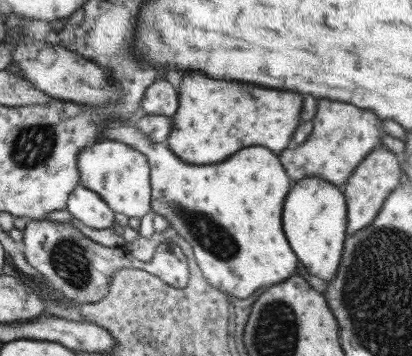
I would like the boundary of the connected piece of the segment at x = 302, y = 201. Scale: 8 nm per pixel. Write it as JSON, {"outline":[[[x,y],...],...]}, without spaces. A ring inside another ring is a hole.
{"outline":[[[303,178],[293,183],[293,188],[286,199],[286,234],[290,234],[289,240],[298,258],[302,258],[302,264],[306,266],[310,275],[319,280],[332,282],[332,278],[338,276],[341,262],[345,254],[345,240],[349,230],[349,207],[343,187],[338,187],[325,178]]]}

